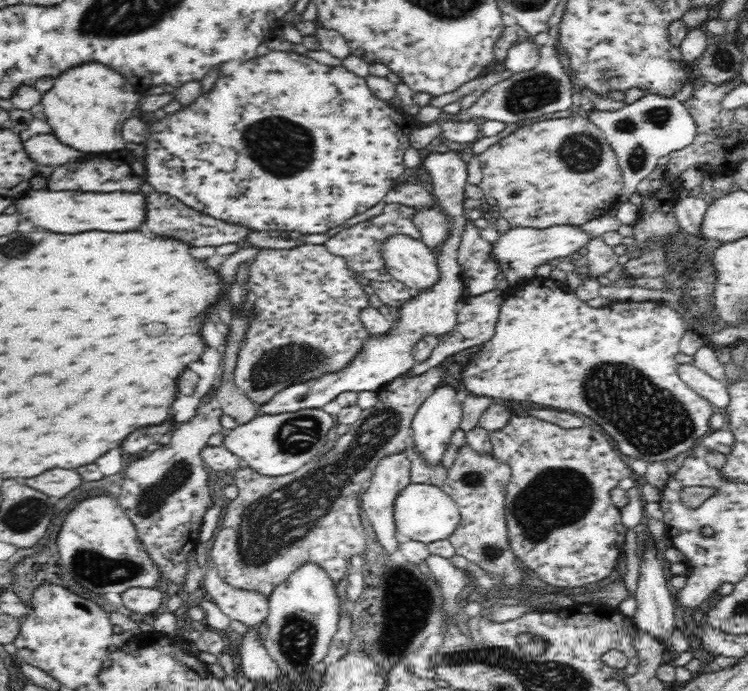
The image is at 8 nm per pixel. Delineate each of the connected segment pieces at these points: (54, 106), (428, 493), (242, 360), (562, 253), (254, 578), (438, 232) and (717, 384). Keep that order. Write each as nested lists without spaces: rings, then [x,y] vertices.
[[[96,61],[72,66],[54,78],[54,86],[42,94],[44,114],[52,132],[64,144],[88,152],[110,152],[124,149],[126,141],[121,136],[122,122],[132,116],[142,93],[134,85],[126,84],[126,77],[114,72],[104,63]]]
[[[411,482],[398,491],[393,506],[396,529],[412,540],[426,544],[434,540],[444,540],[454,532],[460,520],[458,504],[441,486]]]
[[[304,244],[302,246],[296,246],[290,248],[290,250],[271,250],[263,249],[253,260],[251,260],[250,276],[247,287],[249,288],[249,294],[254,296],[252,300],[252,314],[250,314],[250,322],[248,322],[248,330],[244,335],[243,345],[238,352],[237,364],[233,370],[233,381],[236,388],[242,394],[245,394],[250,400],[254,401],[258,405],[264,405],[272,397],[283,388],[294,384],[295,382],[302,382],[311,378],[319,377],[328,371],[335,371],[340,368],[344,368],[360,350],[362,350],[362,343],[365,342],[369,332],[365,329],[365,326],[360,322],[358,313],[361,308],[368,307],[368,296],[362,291],[361,286],[353,280],[352,274],[346,265],[346,261],[340,256],[331,254],[324,245],[316,246],[312,244]]]
[[[554,226],[551,228],[511,228],[492,244],[490,259],[498,265],[499,272],[506,277],[504,284],[508,288],[518,288],[534,279],[536,270],[551,260],[582,254],[590,237],[578,229],[578,227]]]
[[[434,366],[430,368],[425,373],[417,376],[401,377],[397,376],[393,378],[390,382],[387,382],[384,386],[381,386],[377,391],[378,401],[374,406],[370,408],[364,408],[361,410],[360,418],[354,422],[354,424],[349,425],[349,431],[346,434],[343,434],[341,437],[337,438],[336,444],[328,452],[321,456],[316,456],[312,460],[309,460],[302,468],[296,470],[296,472],[284,475],[284,476],[266,476],[256,472],[253,468],[242,465],[238,468],[234,476],[234,484],[238,487],[238,497],[228,501],[224,506],[221,517],[222,520],[222,529],[218,530],[218,534],[213,536],[210,541],[212,545],[212,550],[210,550],[210,558],[214,567],[217,569],[217,574],[220,575],[220,578],[236,587],[246,590],[258,590],[262,593],[269,596],[269,594],[274,590],[274,587],[281,581],[284,580],[301,562],[310,560],[314,561],[320,566],[324,567],[334,583],[337,584],[338,580],[351,571],[351,566],[349,563],[349,558],[352,554],[361,554],[364,555],[364,549],[366,546],[366,535],[364,535],[364,528],[360,526],[360,500],[359,497],[363,494],[364,490],[368,488],[370,477],[376,468],[376,465],[387,455],[394,453],[402,453],[406,446],[404,445],[404,440],[408,436],[412,436],[412,421],[420,405],[426,400],[426,397],[434,390],[434,387],[437,387],[438,384],[448,376],[448,369],[444,366]]]
[[[424,205],[417,208],[412,222],[421,233],[421,240],[430,248],[444,243],[448,238],[448,222],[439,206]]]
[[[677,364],[676,372],[690,388],[694,389],[704,399],[708,399],[708,402],[716,410],[724,411],[728,406],[730,392],[724,386],[723,381],[710,376],[693,364]]]

